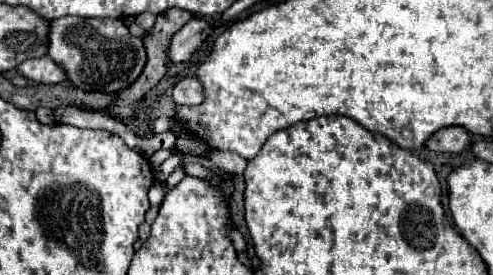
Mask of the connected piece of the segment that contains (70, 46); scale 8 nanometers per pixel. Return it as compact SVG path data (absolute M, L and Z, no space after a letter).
M63 16L51 22L49 58L63 66L73 86L97 92L119 92L129 88L147 62L141 38L129 34L119 18Z

